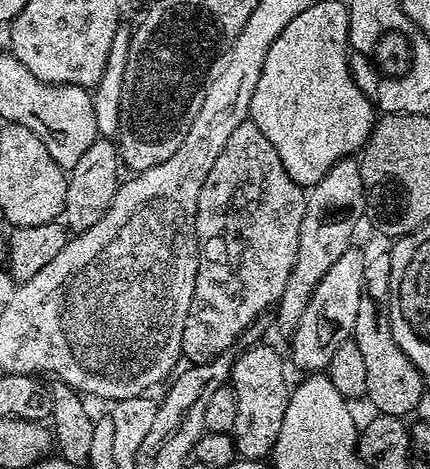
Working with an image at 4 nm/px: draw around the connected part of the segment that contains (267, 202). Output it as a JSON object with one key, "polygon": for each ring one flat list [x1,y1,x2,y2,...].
{"polygon":[[251,119,238,123,238,128,226,139,222,155,214,159,206,183,202,183,196,204,196,248,200,251,198,275,194,283,194,299,186,315,186,327,182,327,183,357,193,365,212,361,218,355,229,352,248,328,261,320,264,312,279,302,286,291,286,279,294,267,298,255,298,235,302,231,302,215,306,215,305,186,294,183,278,159,278,151,270,139,258,131]]}

